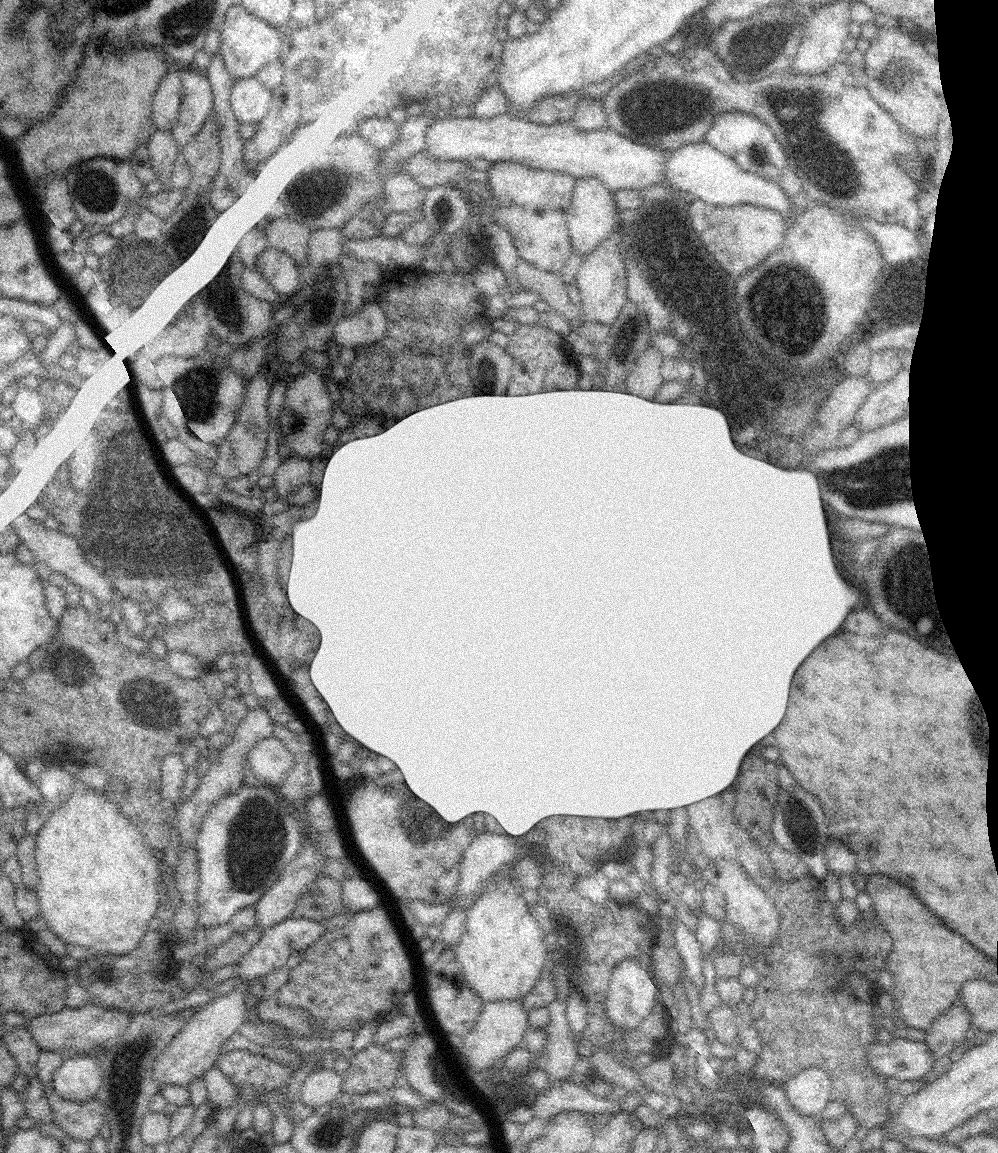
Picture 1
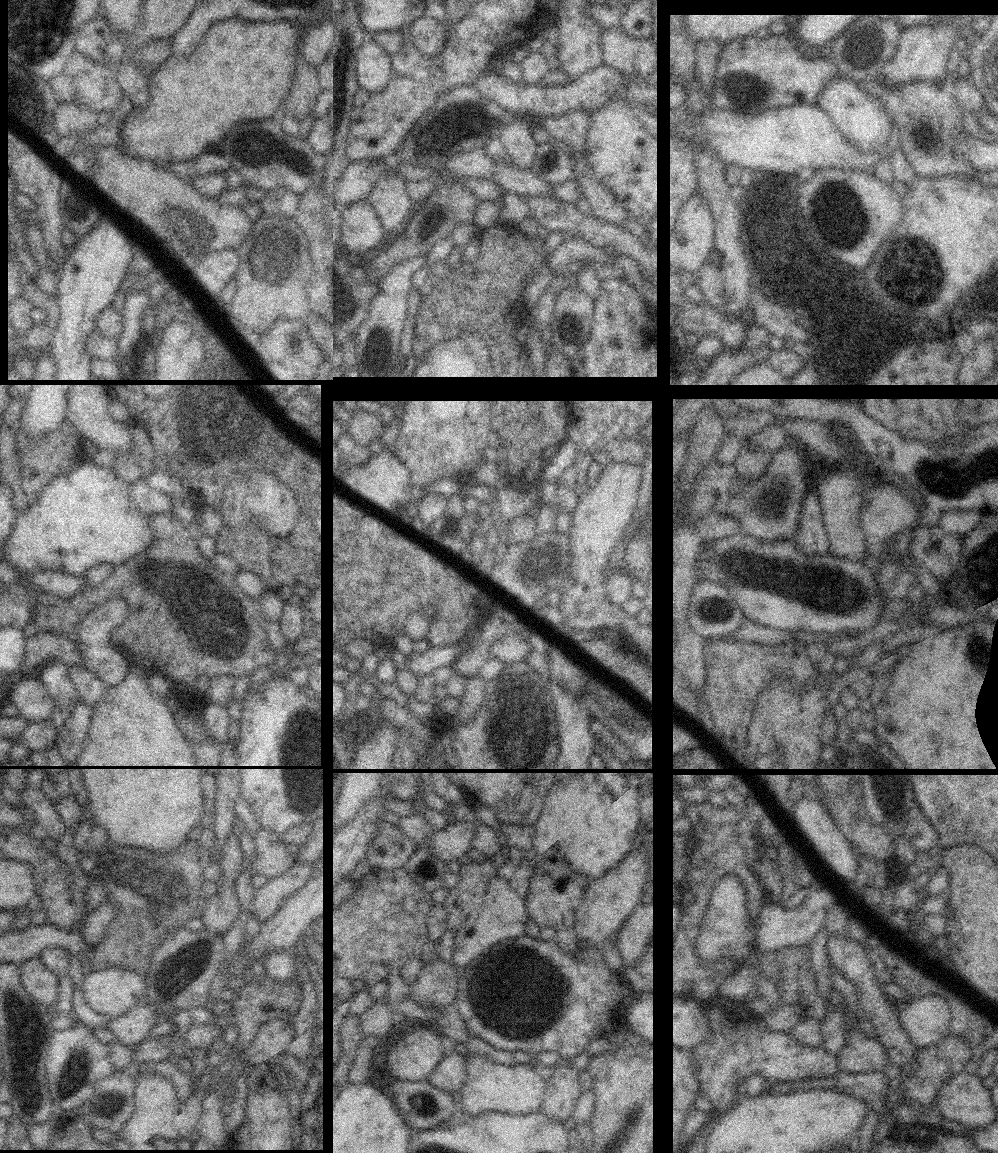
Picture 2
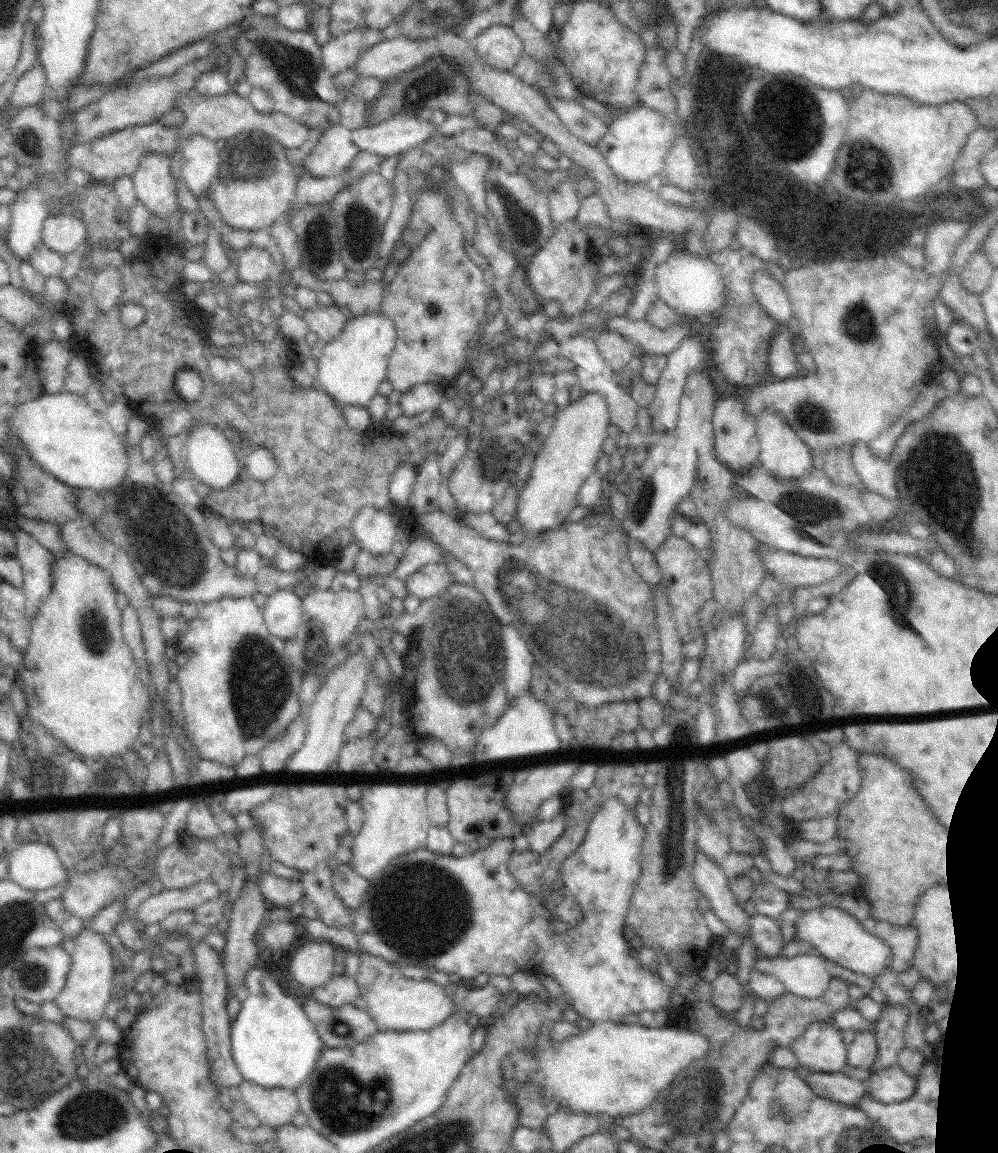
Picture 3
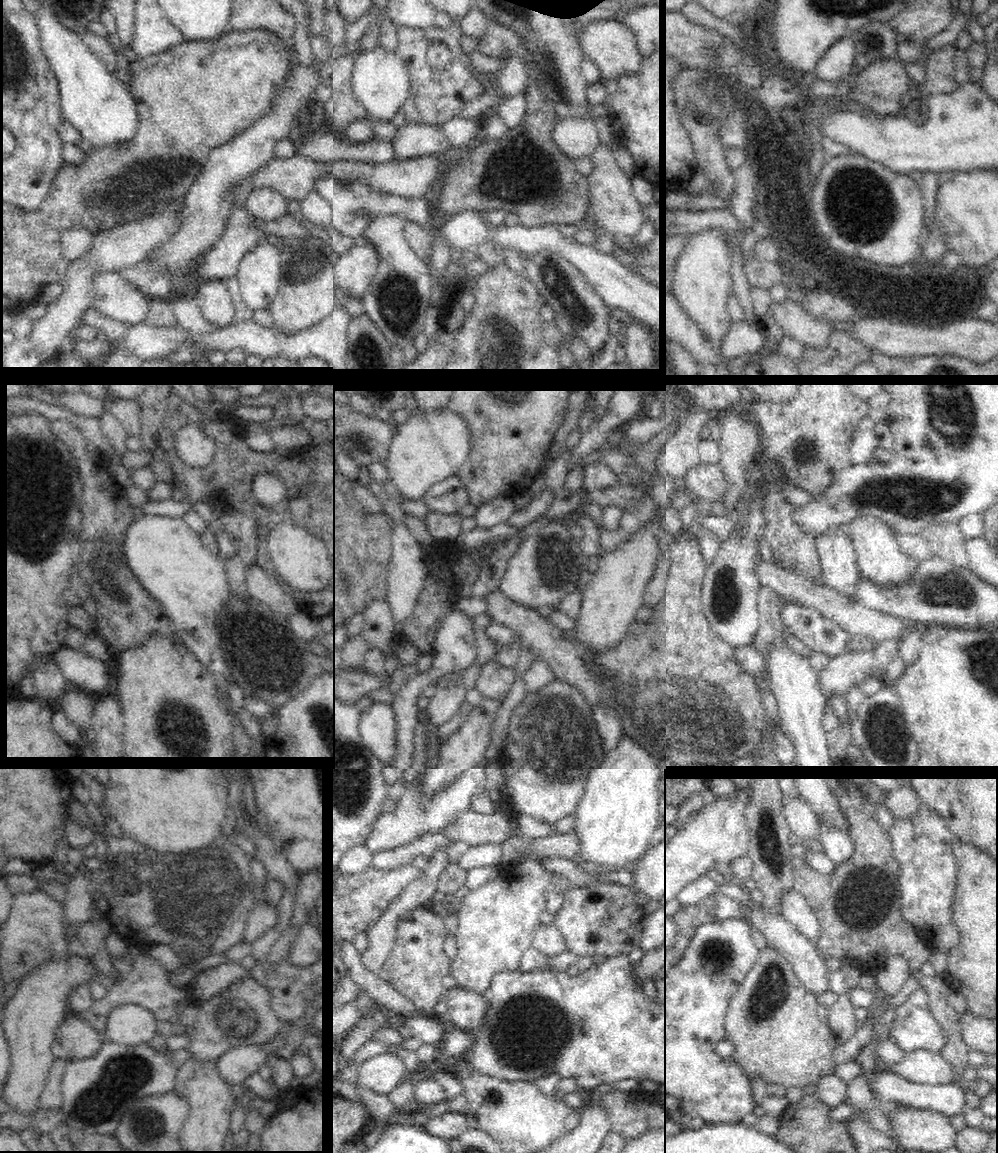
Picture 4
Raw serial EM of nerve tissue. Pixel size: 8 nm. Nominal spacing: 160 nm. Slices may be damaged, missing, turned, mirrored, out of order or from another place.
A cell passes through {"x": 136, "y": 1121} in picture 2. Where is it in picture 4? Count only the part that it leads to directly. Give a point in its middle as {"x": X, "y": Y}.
{"x": 209, "y": 1098}

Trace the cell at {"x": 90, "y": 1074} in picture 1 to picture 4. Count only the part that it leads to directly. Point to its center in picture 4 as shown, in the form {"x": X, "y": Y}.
{"x": 131, "y": 1026}

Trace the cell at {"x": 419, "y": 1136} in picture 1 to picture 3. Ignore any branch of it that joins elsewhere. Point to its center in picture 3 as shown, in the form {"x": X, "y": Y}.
{"x": 342, "y": 991}

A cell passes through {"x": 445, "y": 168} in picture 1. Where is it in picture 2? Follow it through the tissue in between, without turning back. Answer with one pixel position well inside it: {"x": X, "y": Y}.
{"x": 460, "y": 121}

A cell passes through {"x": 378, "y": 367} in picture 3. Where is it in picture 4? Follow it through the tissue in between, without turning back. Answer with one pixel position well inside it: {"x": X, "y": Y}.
{"x": 431, "y": 447}

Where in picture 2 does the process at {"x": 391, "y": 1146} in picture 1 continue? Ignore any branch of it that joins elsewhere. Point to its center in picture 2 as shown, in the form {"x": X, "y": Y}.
{"x": 416, "y": 1056}

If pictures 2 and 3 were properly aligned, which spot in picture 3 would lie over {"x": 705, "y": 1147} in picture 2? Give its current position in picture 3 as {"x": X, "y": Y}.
{"x": 586, "y": 1084}

